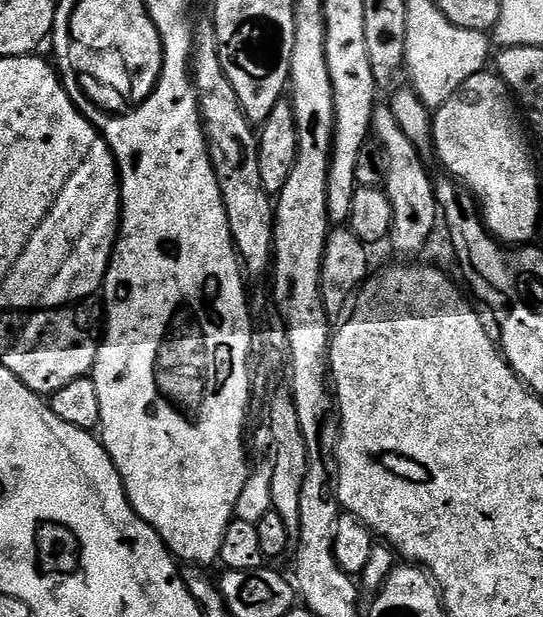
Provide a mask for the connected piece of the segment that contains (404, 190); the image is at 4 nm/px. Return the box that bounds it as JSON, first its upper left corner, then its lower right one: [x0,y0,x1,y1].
[372,106,439,257]

